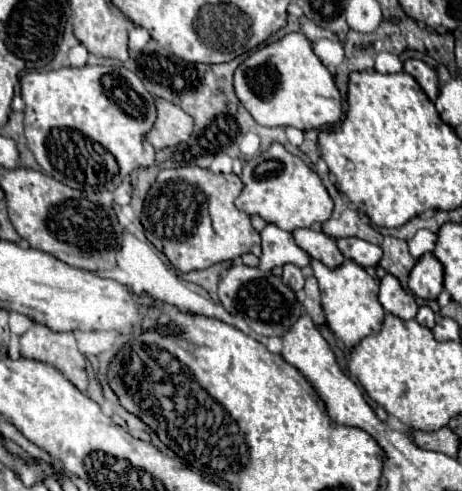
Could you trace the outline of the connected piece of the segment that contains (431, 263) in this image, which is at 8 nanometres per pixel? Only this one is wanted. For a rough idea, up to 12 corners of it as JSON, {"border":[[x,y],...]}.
{"border":[[433,254],[417,260],[409,288],[423,300],[443,290],[443,266]]}

